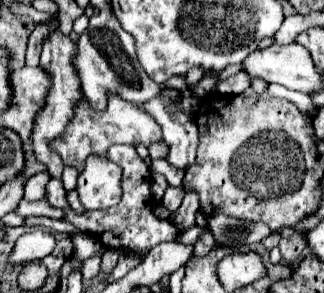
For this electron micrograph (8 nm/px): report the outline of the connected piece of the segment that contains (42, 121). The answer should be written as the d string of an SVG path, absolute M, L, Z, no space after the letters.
M56 30L54 34L50 34L50 38L44 42L42 46L42 58L40 58L40 68L44 68L44 72L50 76L50 90L48 90L48 96L44 98L44 104L42 104L42 110L40 114L36 114L36 120L34 120L34 128L32 128L32 146L34 146L34 154L40 162L46 164L48 168L48 174L52 178L60 178L62 176L62 160L58 154L54 154L50 150L50 140L54 140L56 136L60 136L66 128L66 124L70 122L72 114L74 114L74 106L76 102L80 100L82 96L82 88L80 88L80 78L78 78L78 72L76 68L72 66L72 58L76 56L76 44L64 36L60 30Z

